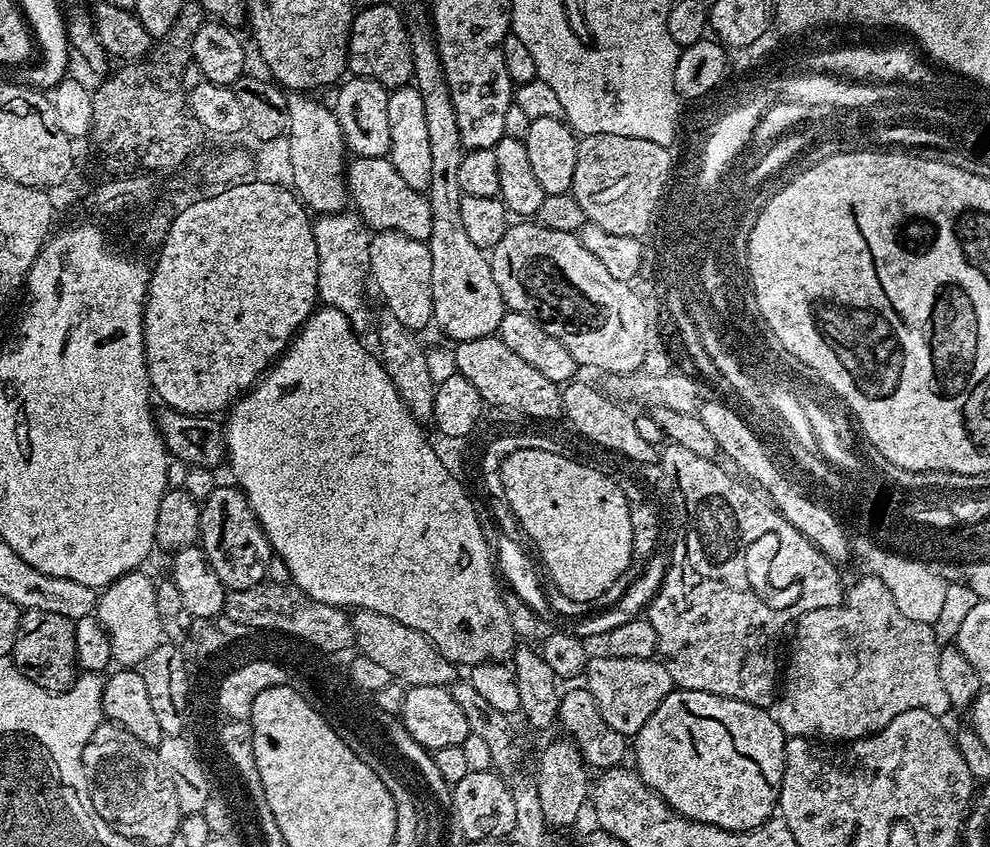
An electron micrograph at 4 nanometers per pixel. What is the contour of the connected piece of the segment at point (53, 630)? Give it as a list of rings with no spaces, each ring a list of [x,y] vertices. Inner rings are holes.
[[[27,610],[21,615],[18,638],[14,638],[10,659],[23,676],[42,686],[42,690],[64,692],[72,687],[78,675],[75,630],[76,621],[62,614],[50,614],[50,610]]]

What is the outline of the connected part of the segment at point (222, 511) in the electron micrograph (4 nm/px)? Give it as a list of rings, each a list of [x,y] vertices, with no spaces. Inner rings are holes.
[[[230,484],[217,485],[203,501],[200,511],[200,546],[210,558],[210,564],[225,589],[250,590],[250,586],[265,583],[268,567],[274,561],[272,544],[268,541],[252,504],[244,491]]]

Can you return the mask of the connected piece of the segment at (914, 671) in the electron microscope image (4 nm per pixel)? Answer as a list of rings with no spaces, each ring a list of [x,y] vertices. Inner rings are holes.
[[[871,574],[861,575],[856,585],[844,593],[844,602],[822,610],[810,610],[794,625],[796,649],[788,660],[788,669],[782,672],[782,687],[770,709],[785,737],[807,736],[820,742],[851,742],[874,736],[883,730],[898,714],[906,710],[926,710],[944,718],[952,703],[942,690],[938,678],[938,658],[941,645],[936,643],[932,625],[914,622],[898,610],[894,594]]]

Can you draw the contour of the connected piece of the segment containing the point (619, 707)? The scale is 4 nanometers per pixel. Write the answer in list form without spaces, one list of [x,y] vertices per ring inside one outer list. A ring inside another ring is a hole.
[[[607,654],[593,655],[589,659],[582,677],[588,693],[598,706],[598,714],[606,721],[606,726],[625,738],[635,737],[646,726],[650,714],[674,690],[670,670],[659,659],[614,658]]]

